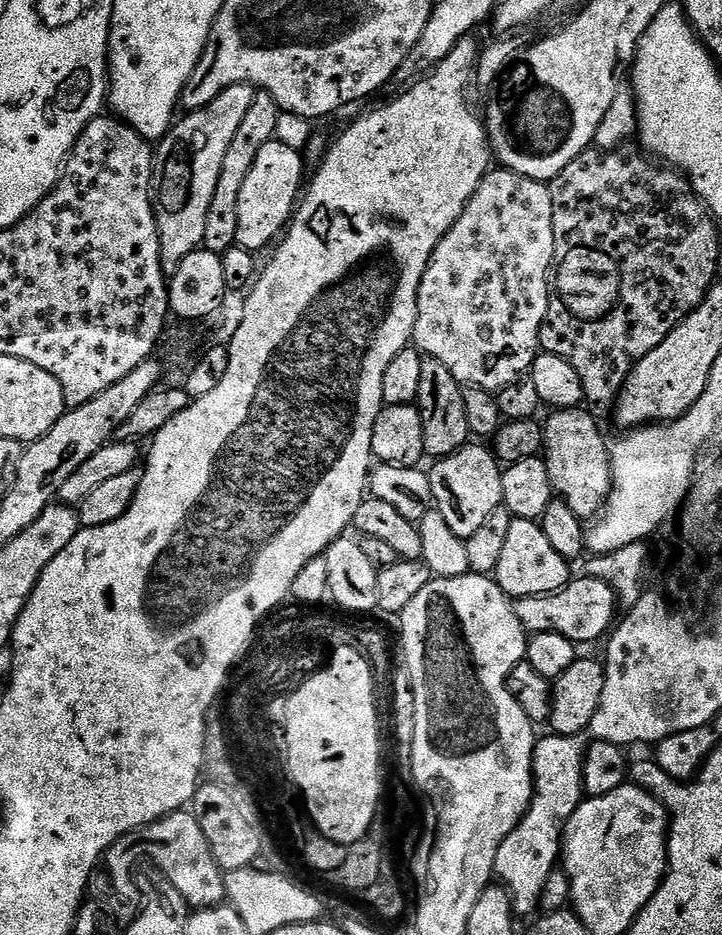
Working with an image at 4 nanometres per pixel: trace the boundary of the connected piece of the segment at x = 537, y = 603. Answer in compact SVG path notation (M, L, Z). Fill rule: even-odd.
M581 575L581 580L569 579L565 588L541 596L527 596L515 601L514 607L522 622L525 632L557 632L573 640L577 646L584 646L599 636L605 637L617 619L618 599L614 590L604 581L588 575Z

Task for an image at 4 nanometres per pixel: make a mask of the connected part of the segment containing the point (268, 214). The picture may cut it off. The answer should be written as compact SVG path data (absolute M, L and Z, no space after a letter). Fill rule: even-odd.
M275 138L266 142L262 150L258 150L258 158L254 158L250 174L246 174L242 194L238 194L236 244L248 253L260 254L268 243L271 245L287 229L294 215L294 209L301 199L302 185L305 183L303 159L305 160L305 157L297 149L286 146Z

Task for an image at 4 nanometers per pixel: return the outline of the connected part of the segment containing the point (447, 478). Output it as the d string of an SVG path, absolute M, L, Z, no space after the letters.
M469 442L454 454L439 457L433 463L436 465L428 472L435 511L446 518L450 530L454 530L454 534L461 536L464 541L470 538L470 534L474 534L474 530L478 530L478 526L482 526L482 522L486 522L493 510L502 507L504 502L502 465L491 447L484 445L483 448L480 444L483 443Z

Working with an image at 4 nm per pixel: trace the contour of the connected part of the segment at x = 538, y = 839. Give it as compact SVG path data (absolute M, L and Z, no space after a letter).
M548 734L548 737L537 739L536 749L532 755L532 804L528 807L528 813L520 819L520 825L498 846L498 858L496 859L495 875L499 883L507 888L512 896L512 911L517 917L528 916L532 911L540 908L540 895L542 886L546 886L546 878L558 867L558 861L562 856L562 841L564 830L568 826L568 819L574 814L581 800L585 799L584 790L584 750L585 741L580 736L557 736Z

